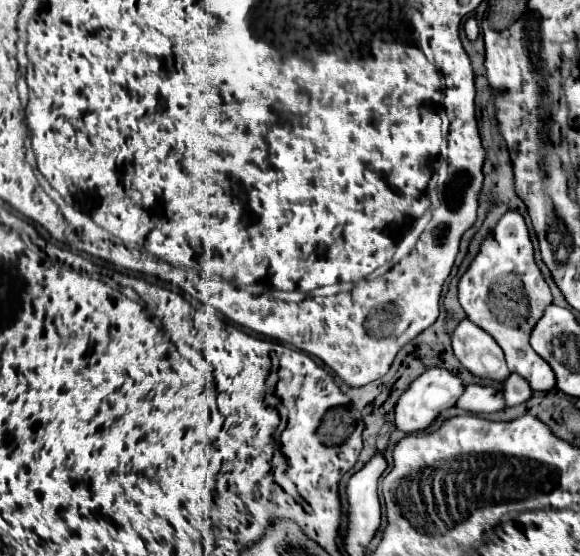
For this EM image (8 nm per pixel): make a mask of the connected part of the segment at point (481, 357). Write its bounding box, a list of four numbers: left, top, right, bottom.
[452,318,510,382]

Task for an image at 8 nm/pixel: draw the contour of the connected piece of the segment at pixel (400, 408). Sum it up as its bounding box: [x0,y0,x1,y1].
[394,368,462,432]

